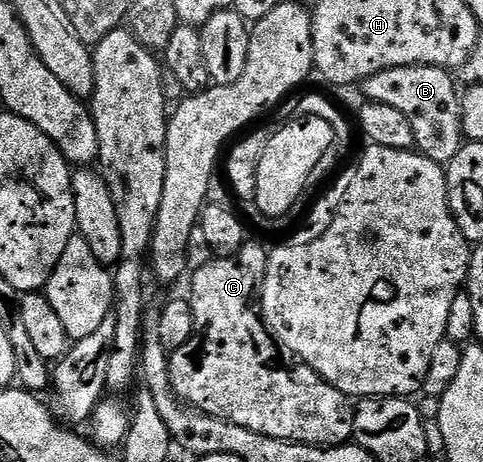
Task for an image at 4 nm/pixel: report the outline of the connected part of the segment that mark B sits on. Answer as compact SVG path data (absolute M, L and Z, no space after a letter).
M395 67L365 79L363 98L390 105L390 109L398 109L398 113L406 113L414 129L415 150L430 161L447 165L466 142L462 95L456 92L452 75L451 70L443 67Z

